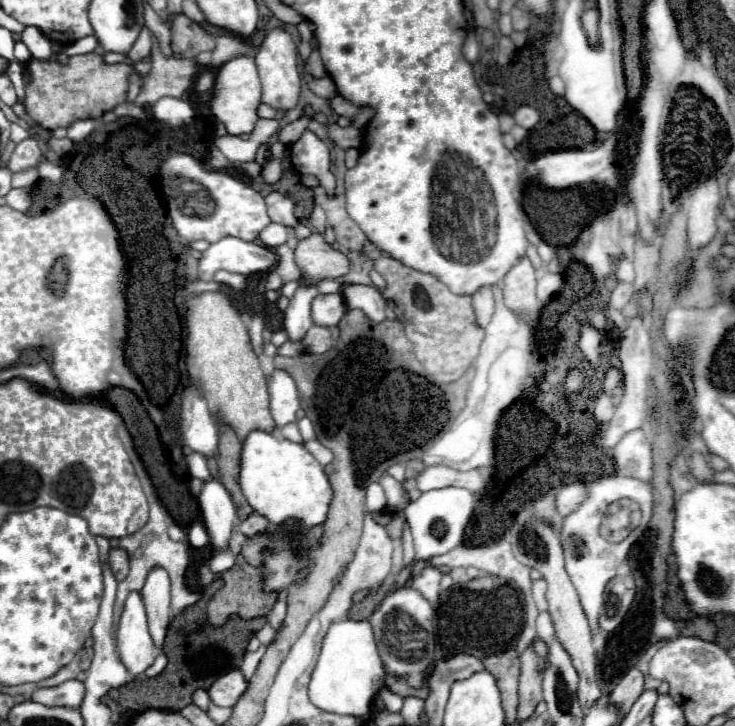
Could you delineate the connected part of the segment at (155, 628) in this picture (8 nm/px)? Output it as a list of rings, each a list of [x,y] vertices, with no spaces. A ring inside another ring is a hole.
[[[154,568],[148,574],[146,584],[142,588],[142,600],[146,606],[146,614],[148,614],[150,636],[152,636],[154,644],[162,650],[164,640],[166,640],[166,630],[168,630],[170,620],[172,620],[172,614],[170,614],[170,578],[168,578],[166,570]]]

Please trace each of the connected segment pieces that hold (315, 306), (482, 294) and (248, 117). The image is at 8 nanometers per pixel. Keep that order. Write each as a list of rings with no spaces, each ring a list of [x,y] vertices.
[[[318,294],[312,302],[312,320],[318,326],[334,328],[346,314],[348,306],[342,294]]]
[[[480,288],[474,296],[474,312],[476,312],[476,324],[478,326],[486,326],[490,322],[492,316],[492,306],[494,306],[494,298],[492,298],[492,290],[490,288]]]
[[[238,56],[224,64],[218,74],[216,74],[216,84],[214,84],[214,96],[210,100],[212,114],[216,116],[218,122],[224,122],[228,128],[228,134],[240,136],[240,134],[250,134],[258,116],[256,108],[260,104],[260,80],[256,72],[254,58],[250,56]]]

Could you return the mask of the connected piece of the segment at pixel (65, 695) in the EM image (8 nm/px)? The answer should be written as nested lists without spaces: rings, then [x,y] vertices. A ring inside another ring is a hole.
[[[68,680],[54,688],[38,688],[32,694],[34,702],[40,702],[48,708],[52,706],[66,706],[66,708],[78,708],[84,698],[84,684],[80,680]]]

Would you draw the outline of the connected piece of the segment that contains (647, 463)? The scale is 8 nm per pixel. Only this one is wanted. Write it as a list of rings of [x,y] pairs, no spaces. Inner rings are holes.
[[[644,430],[628,432],[614,448],[614,470],[622,476],[630,476],[642,482],[652,478],[652,446]]]

